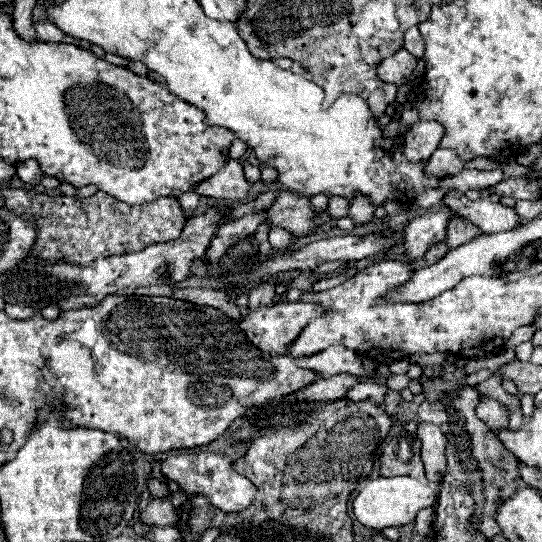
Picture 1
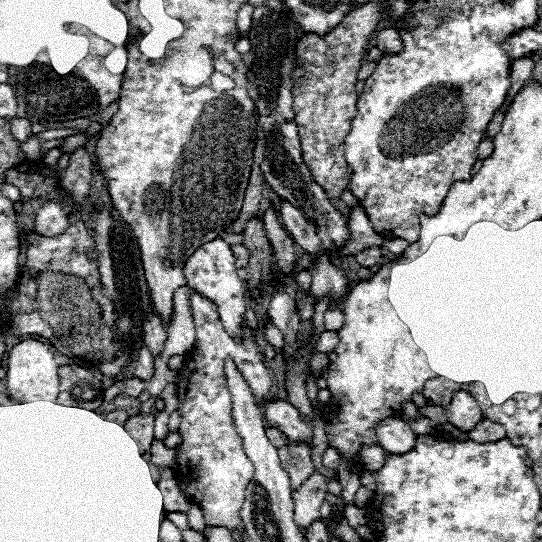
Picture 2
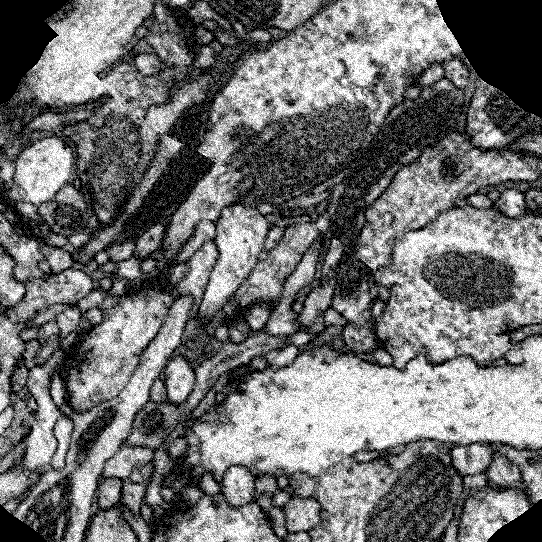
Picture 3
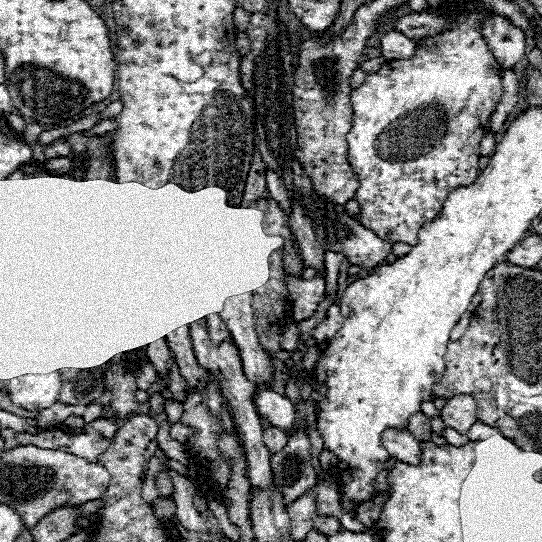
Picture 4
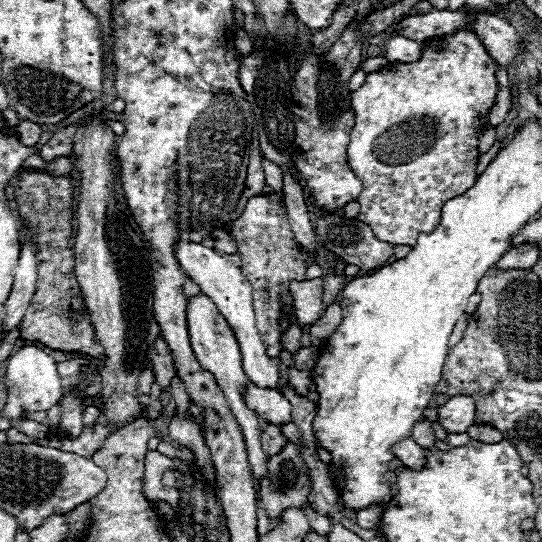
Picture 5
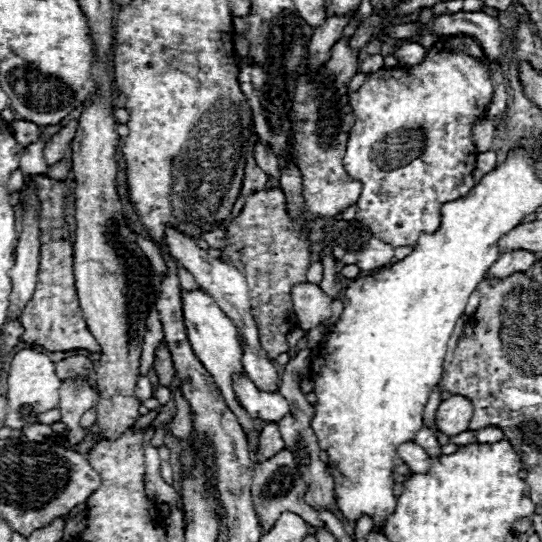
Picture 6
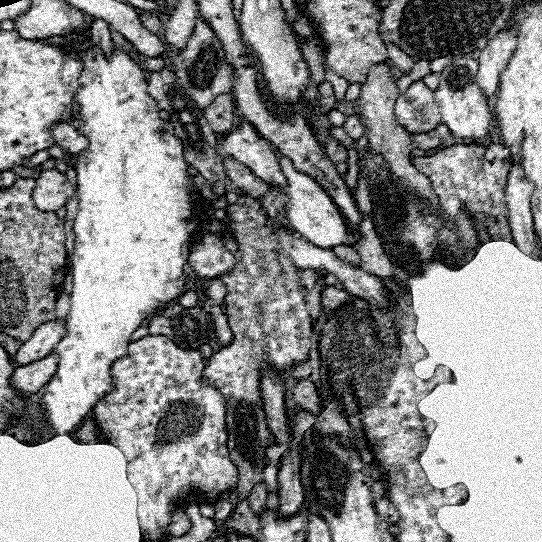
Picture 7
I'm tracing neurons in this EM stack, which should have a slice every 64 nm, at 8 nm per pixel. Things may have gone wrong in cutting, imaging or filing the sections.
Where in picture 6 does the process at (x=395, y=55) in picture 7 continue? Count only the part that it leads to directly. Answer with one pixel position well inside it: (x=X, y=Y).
(x=75, y=397)

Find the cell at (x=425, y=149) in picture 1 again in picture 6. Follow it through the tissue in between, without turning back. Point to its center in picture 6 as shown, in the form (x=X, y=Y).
(x=413, y=455)

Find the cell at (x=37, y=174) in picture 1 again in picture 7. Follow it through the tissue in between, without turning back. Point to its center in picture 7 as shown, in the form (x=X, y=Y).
(x=179, y=525)

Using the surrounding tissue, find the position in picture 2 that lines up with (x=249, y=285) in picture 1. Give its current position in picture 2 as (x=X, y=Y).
(x=259, y=248)

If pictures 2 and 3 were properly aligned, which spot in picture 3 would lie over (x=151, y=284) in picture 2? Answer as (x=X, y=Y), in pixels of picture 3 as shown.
(x=190, y=197)

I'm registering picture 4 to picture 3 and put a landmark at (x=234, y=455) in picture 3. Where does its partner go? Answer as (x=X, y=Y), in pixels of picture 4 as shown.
(x=373, y=423)

